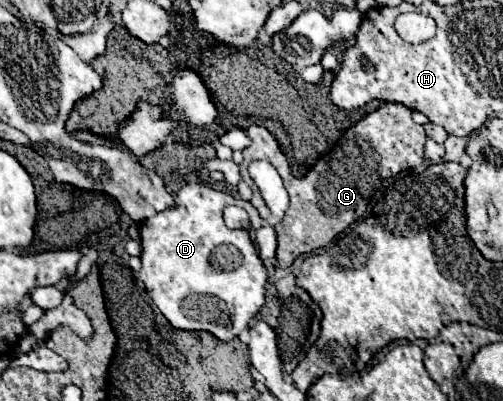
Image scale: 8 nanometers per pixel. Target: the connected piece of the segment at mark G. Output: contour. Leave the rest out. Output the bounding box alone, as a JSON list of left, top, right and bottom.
[239,102,427,268]

